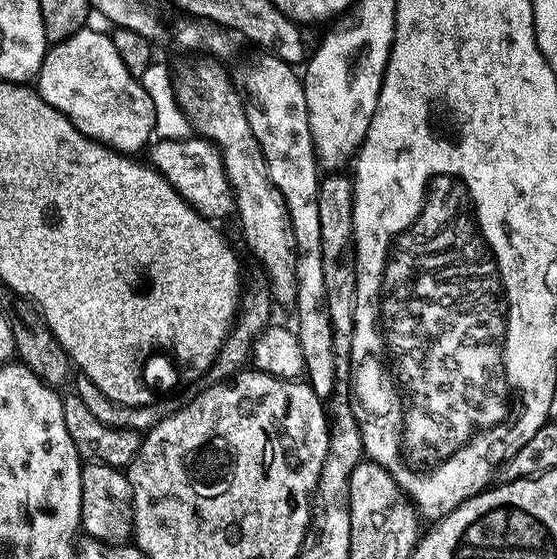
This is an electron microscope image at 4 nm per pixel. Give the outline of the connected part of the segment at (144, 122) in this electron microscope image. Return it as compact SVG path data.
M84 29L64 42L50 46L41 66L41 73L35 80L35 89L43 97L43 101L47 101L47 105L59 109L59 113L66 115L75 125L75 129L118 153L141 151L145 146L146 150L154 138L153 126L158 126L159 123L155 105L151 97L147 97L140 78L128 72L122 58L116 52L112 38L106 33L104 35L101 31Z

